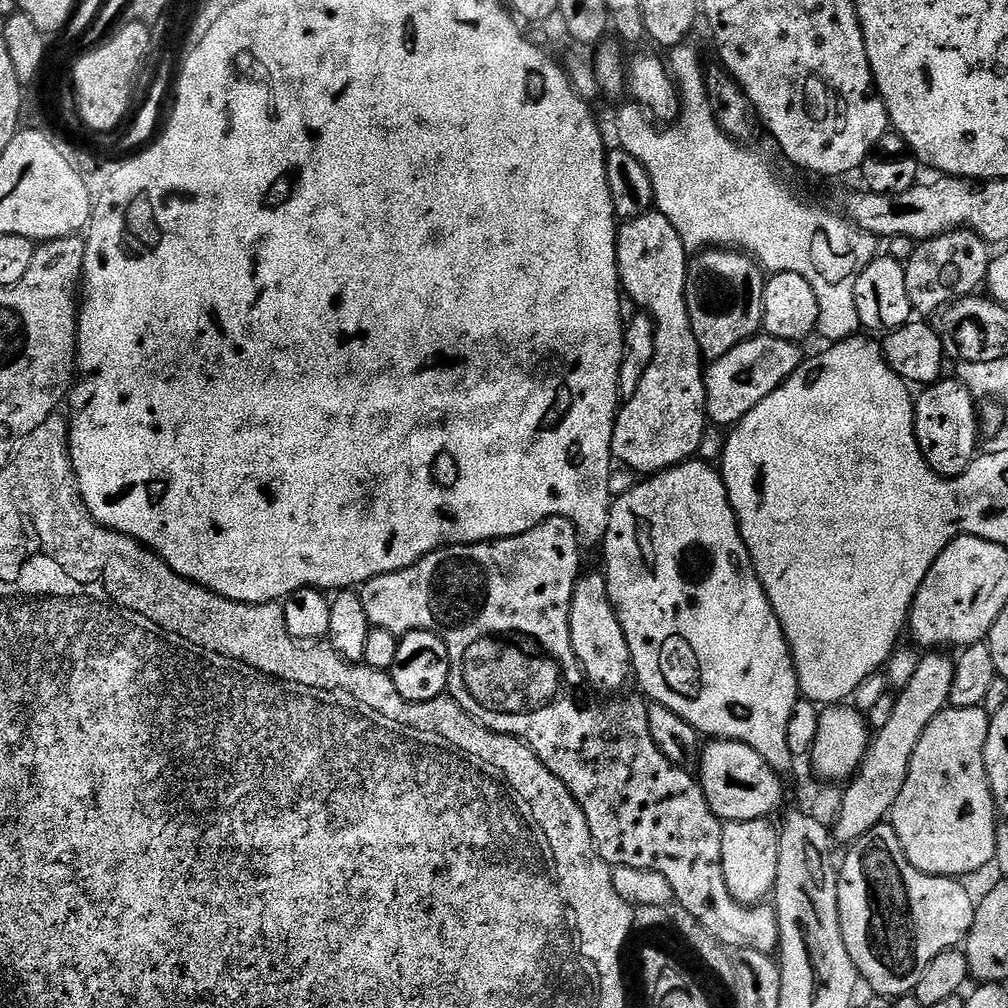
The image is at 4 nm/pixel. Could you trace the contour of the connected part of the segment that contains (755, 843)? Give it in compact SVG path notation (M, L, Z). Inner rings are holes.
M771 819L730 821L720 829L720 861L726 887L740 904L759 904L773 895L778 878L780 833Z

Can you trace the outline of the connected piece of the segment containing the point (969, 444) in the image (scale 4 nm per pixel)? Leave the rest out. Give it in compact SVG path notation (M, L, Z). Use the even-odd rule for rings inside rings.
M941 378L915 397L916 441L926 462L940 476L961 476L978 455L978 401L956 378Z

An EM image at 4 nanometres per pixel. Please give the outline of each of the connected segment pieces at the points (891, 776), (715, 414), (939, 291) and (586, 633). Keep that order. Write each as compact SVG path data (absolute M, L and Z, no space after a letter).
M928 650L921 655L914 678L910 679L904 688L899 689L890 719L887 720L886 726L882 726L880 731L871 737L868 753L864 755L860 769L851 780L847 781L843 789L842 810L834 825L834 836L839 843L841 840L844 846L851 846L858 838L862 838L862 834L874 830L874 826L885 823L894 802L898 802L898 794L902 794L902 786L906 783L906 774L910 770L910 758L914 758L914 750L918 750L918 742L922 734L926 734L926 726L930 726L930 722L934 722L934 718L938 718L938 714L949 707L948 699L950 685L954 682L955 665L955 659L944 650Z
M757 334L722 354L722 358L711 361L704 373L709 421L716 426L734 426L746 418L762 398L774 394L800 369L806 359L806 352L800 348L803 347L794 340Z
M961 230L947 232L932 240L921 240L916 245L914 254L904 264L906 274L906 294L910 294L913 313L928 318L928 315L939 313L950 304L973 295L976 288L988 279L990 263L989 245L975 232Z
M599 571L581 575L576 581L576 589L574 590L574 598L570 608L570 638L574 646L574 654L576 661L582 666L584 671L584 679L597 693L612 692L608 694L620 694L625 691L628 680L633 679L632 671L632 655L630 654L630 646L626 642L626 634L622 630L622 626L616 617L616 607L612 604L612 599L608 593L608 581Z

